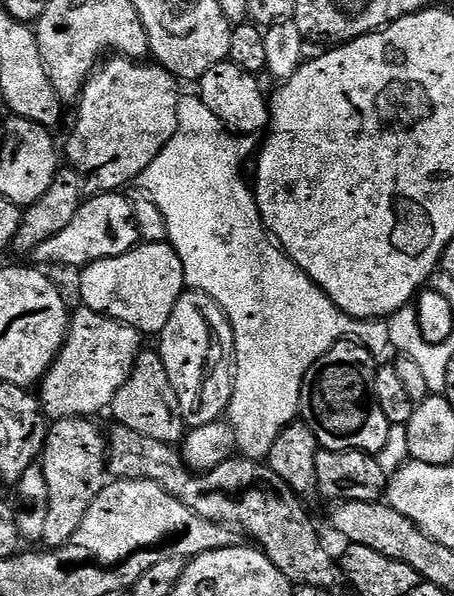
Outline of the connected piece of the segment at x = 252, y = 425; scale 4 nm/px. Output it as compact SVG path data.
M181 95L180 105L178 106L178 130L172 141L154 158L154 162L150 162L150 166L146 166L146 170L140 175L138 188L139 191L146 193L152 199L158 206L158 210L162 210L162 214L166 218L167 243L172 245L172 249L176 251L178 258L182 258L185 285L193 292L205 292L208 296L212 296L214 302L218 302L218 306L228 315L236 350L234 353L232 401L228 403L226 420L227 423L232 425L232 433L236 439L239 455L246 460L264 462L267 461L270 454L270 446L274 446L274 438L278 438L280 431L288 424L293 423L300 415L300 395L310 366L314 366L314 362L318 362L318 358L322 358L322 354L329 352L335 344L341 343L345 338L355 337L352 335L355 334L358 324L352 317L347 316L341 308L334 306L332 299L284 253L283 248L274 243L268 229L264 227L253 189L250 187L249 181L247 184L244 181L243 174L240 173L244 168L244 156L250 155L249 157L251 157L253 155L254 144L252 148L252 140L251 135L239 136L231 128L227 128L218 118L218 114L214 114L214 110L210 110L210 106L201 102L199 95Z

